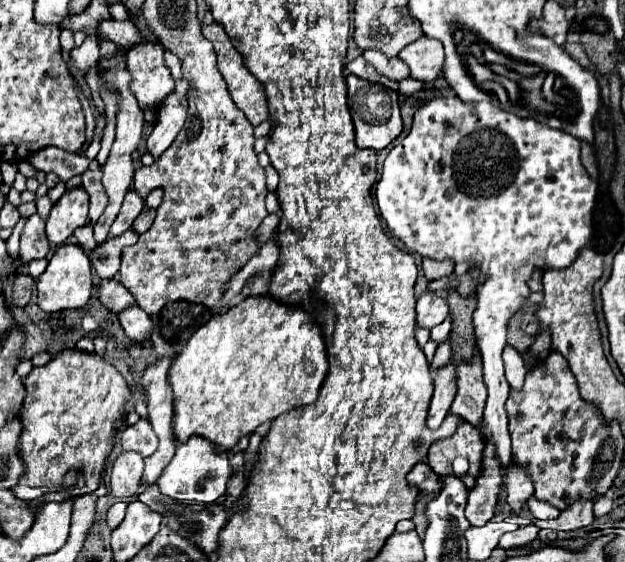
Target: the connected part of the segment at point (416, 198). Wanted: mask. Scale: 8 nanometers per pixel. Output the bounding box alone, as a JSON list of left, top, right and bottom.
[377,98,597,476]

